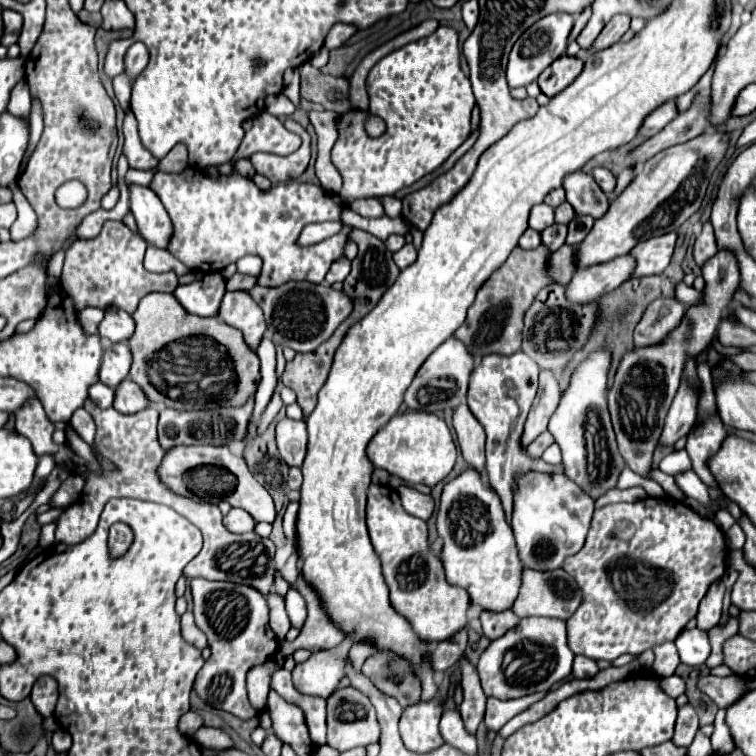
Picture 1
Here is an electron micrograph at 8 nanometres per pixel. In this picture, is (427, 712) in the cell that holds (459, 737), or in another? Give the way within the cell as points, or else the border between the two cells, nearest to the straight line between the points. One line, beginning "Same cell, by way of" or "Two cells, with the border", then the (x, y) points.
Two cells, with the border (443, 709), (443, 713), (439, 722), (439, 730), (440, 735), (442, 735), (442, 737), (444, 738), (445, 744)

